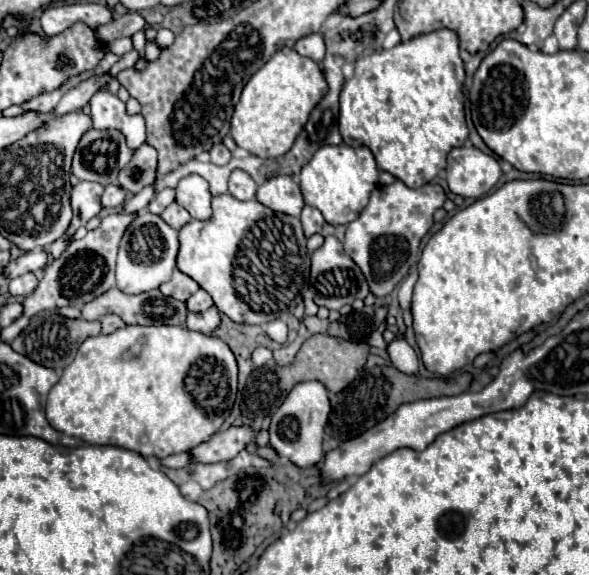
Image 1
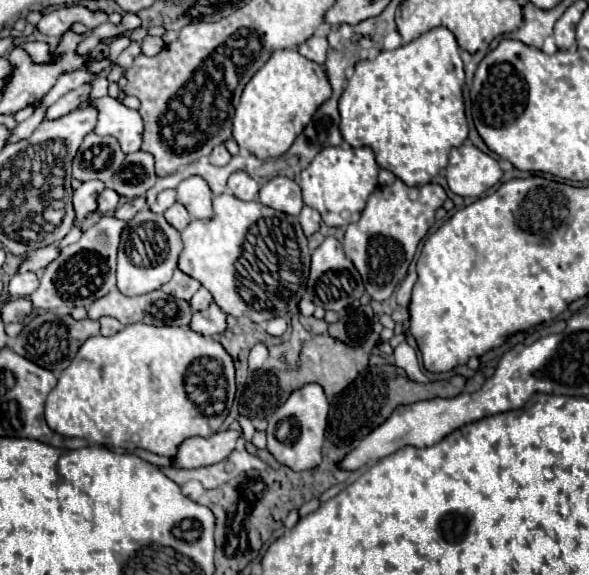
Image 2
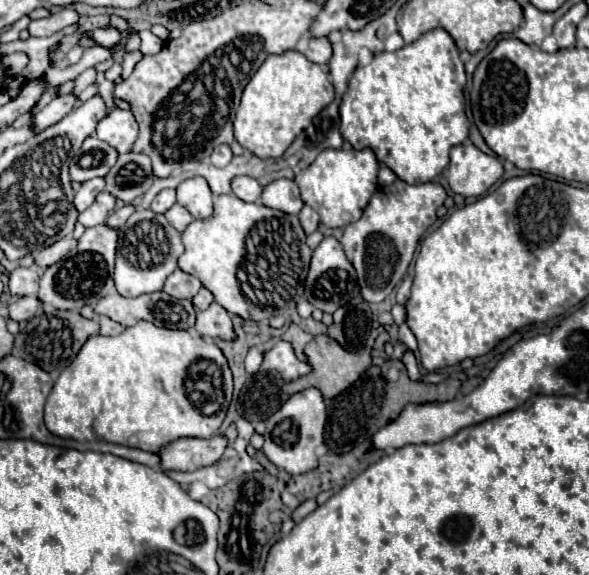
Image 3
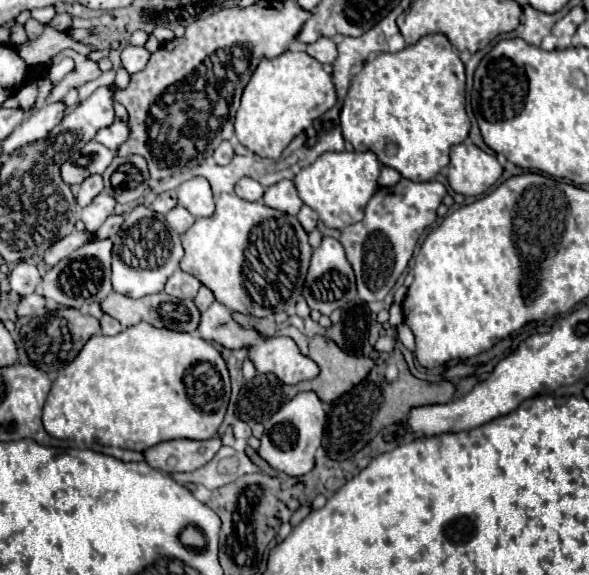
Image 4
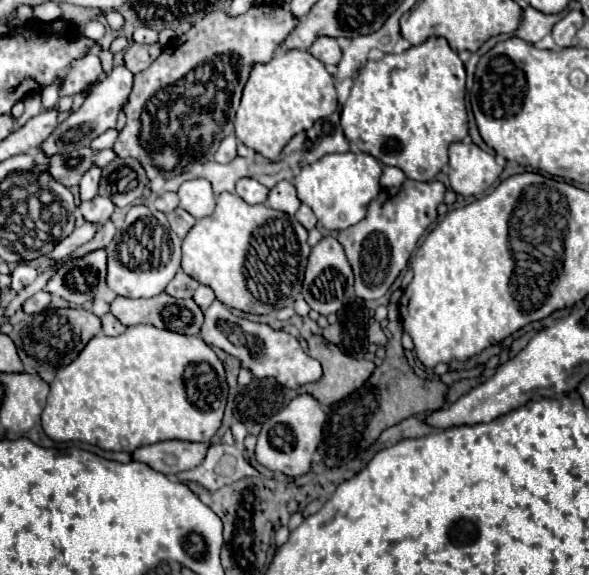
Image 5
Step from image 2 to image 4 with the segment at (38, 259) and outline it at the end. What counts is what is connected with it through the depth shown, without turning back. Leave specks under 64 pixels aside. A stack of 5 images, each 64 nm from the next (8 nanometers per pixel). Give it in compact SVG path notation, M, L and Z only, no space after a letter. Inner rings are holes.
M72 232L68 234L66 238L58 240L56 244L52 244L44 254L42 254L42 260L48 264L48 266L54 266L56 262L60 262L62 258L66 258L68 254L72 254L76 248L80 248L86 240L88 240L88 234L90 232Z

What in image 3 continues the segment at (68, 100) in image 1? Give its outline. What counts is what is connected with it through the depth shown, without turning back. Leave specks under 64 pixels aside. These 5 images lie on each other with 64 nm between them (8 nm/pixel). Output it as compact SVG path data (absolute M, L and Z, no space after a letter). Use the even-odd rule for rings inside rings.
M64 94L64 96L54 98L44 110L40 110L40 112L32 118L34 130L40 132L40 130L44 130L44 128L56 124L58 120L62 120L68 112L72 112L76 100L78 100L78 98L76 98L74 94Z

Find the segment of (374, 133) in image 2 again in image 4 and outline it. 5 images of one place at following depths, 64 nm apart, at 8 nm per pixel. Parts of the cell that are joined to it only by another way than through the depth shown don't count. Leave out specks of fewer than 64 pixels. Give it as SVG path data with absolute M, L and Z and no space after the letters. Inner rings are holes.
M426 34L400 52L378 54L352 78L340 110L342 136L358 152L372 150L384 166L396 168L406 180L432 180L448 166L450 146L462 144L468 138L470 120L465 110L465 85L465 66L458 58L458 50L444 34Z

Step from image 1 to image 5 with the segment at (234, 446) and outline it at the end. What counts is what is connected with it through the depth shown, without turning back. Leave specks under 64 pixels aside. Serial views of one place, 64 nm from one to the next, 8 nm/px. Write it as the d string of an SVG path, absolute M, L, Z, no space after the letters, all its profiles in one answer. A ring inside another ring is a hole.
M166 440L152 446L142 446L132 456L162 474L176 474L182 470L192 470L204 462L210 446L210 442Z

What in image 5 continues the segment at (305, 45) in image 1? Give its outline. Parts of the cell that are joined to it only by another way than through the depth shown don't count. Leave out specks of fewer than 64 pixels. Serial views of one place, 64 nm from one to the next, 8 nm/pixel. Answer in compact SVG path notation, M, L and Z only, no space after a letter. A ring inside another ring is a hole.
M320 36L316 38L316 42L308 48L308 52L318 58L322 64L338 64L340 58L342 58L342 52L340 52L340 46L334 38L328 38L328 36Z

